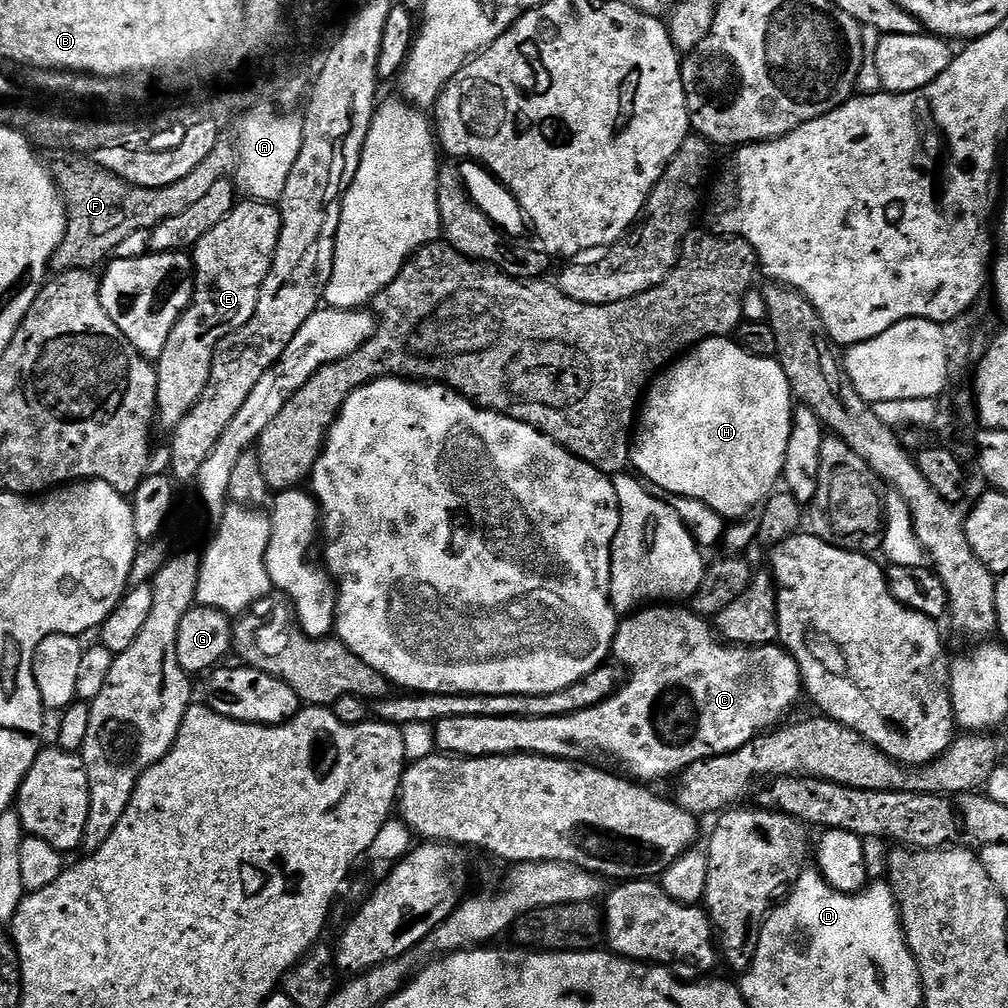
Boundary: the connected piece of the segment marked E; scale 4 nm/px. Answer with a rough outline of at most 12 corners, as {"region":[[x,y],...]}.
{"region":[[245,199],[191,249],[192,302],[156,369],[158,424],[202,398],[250,318],[280,237]]}

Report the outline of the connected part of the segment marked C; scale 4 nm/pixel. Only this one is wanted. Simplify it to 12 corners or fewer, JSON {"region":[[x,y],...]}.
{"region":[[684,606],[621,619],[632,671],[578,714],[437,720],[436,752],[601,752],[679,777],[802,696],[783,647],[729,646]]}

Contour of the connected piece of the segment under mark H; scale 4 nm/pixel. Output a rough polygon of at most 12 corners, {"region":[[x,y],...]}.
{"region":[[712,336],[651,381],[630,464],[725,521],[781,483],[779,360]]}

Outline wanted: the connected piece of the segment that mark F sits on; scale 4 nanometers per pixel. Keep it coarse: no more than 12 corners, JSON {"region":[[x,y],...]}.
{"region":[[222,138],[182,182],[134,186],[84,154],[50,164],[68,225],[51,271],[95,269],[233,175]]}

